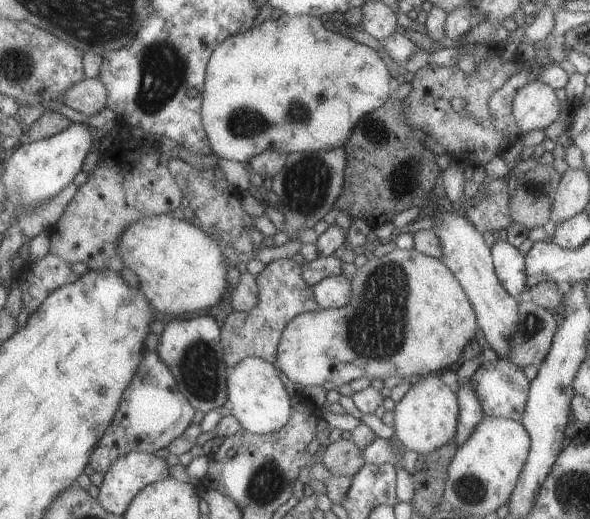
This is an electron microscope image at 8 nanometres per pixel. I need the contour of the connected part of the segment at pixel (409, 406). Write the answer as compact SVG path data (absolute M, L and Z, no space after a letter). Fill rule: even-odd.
M438 374L421 377L411 389L395 403L393 415L394 440L405 450L427 455L441 449L453 441L459 425L459 397L440 378Z

